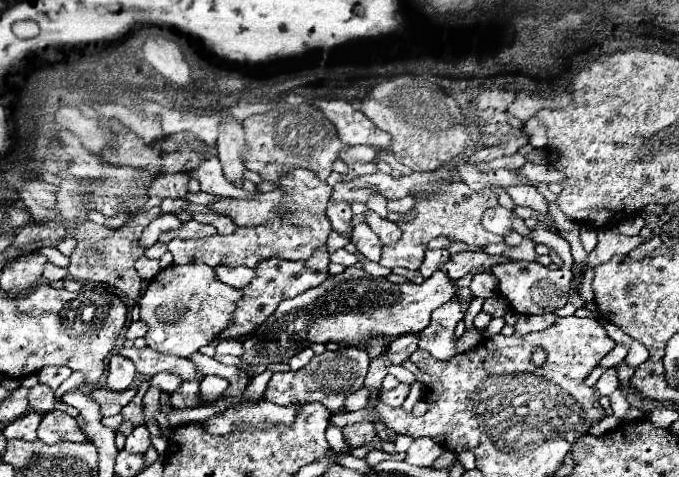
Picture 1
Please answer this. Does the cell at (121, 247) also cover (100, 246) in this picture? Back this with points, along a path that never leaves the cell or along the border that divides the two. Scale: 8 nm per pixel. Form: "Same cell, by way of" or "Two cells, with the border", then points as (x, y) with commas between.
Same cell, by way of (121, 246)

